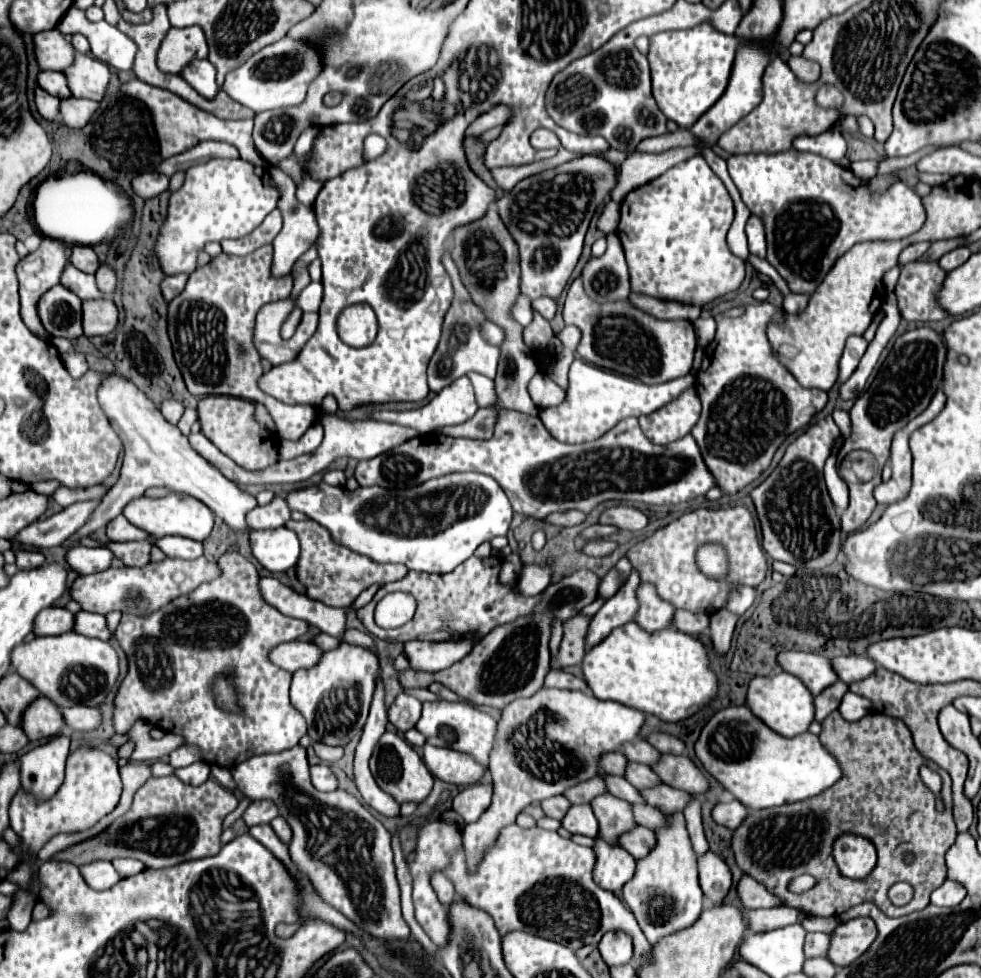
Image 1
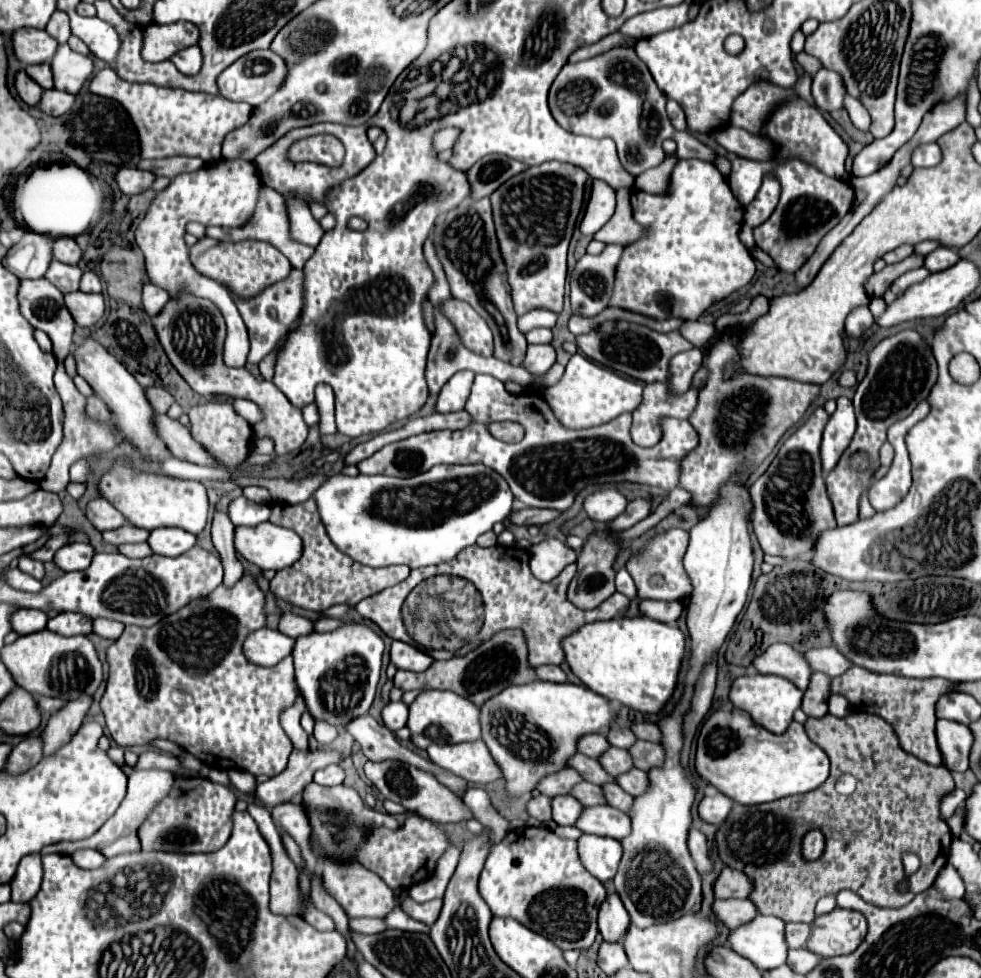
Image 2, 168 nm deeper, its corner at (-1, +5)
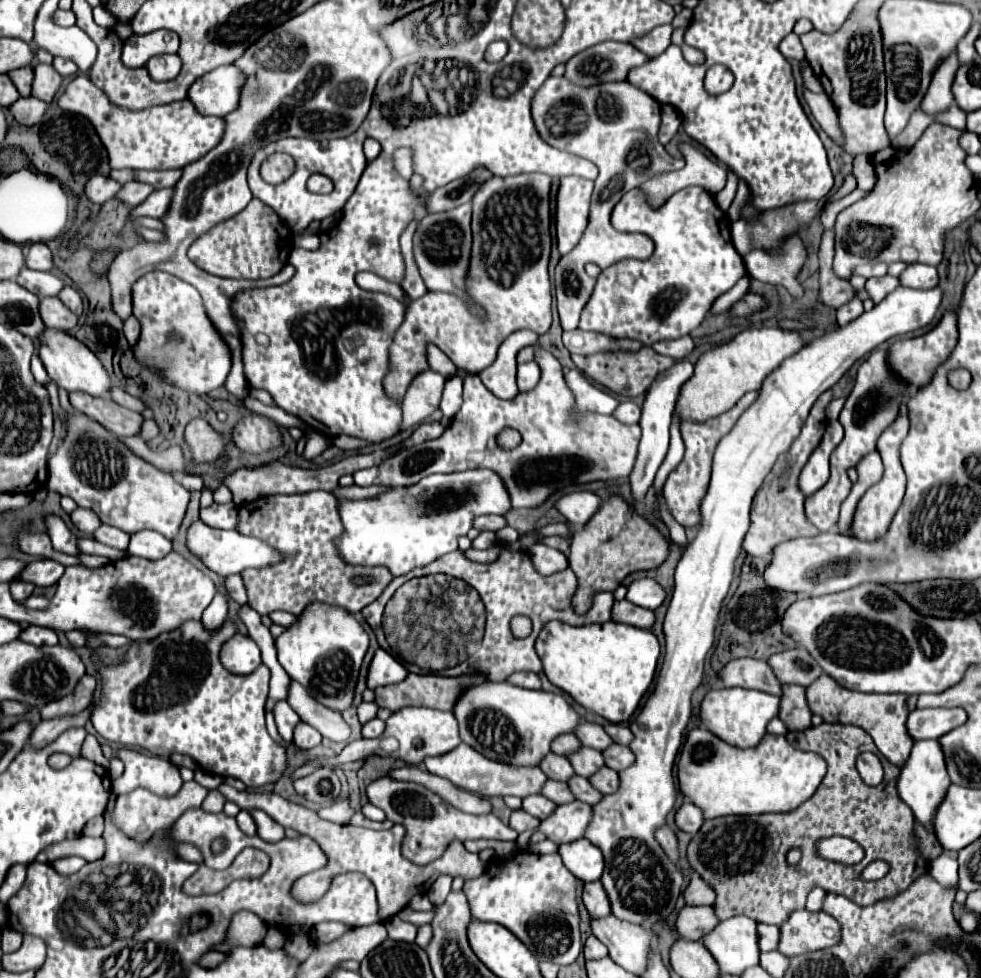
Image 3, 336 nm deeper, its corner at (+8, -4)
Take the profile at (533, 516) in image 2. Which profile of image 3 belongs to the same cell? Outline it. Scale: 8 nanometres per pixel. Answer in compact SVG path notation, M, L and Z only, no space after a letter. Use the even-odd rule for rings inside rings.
M482 515L482 517L478 517L474 521L474 527L480 529L480 531L492 531L492 533L496 533L496 531L508 527L508 523L500 515Z

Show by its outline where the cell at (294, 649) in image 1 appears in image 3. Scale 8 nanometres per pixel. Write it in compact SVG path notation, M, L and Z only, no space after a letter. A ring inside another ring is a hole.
M234 635L222 645L222 665L232 673L252 673L262 665L260 647L248 635Z

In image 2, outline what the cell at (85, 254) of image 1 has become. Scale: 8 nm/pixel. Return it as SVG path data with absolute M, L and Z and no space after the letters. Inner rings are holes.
M57 238L53 242L53 258L63 264L77 264L81 260L81 248L73 238Z

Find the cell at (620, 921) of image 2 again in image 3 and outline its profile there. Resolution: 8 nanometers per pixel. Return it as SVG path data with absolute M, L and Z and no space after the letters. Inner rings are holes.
M586 883L584 893L582 893L582 901L584 901L592 919L604 919L606 915L612 913L602 883Z

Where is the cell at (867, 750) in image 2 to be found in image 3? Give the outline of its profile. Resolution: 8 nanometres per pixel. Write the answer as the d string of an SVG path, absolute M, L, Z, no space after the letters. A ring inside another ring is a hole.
M822 723L818 727L808 727L804 731L790 731L786 735L790 739L790 743L794 743L794 747L802 749L802 751L812 751L818 753L820 757L826 759L828 763L828 771L826 777L822 781L822 787L818 787L816 795L812 799L808 799L806 803L802 803L800 807L796 807L794 811L788 813L764 813L764 815L728 815L728 817L716 817L716 819L708 819L702 825L702 831L698 831L698 835L692 837L690 845L688 845L688 861L690 865L700 873L700 877L710 883L718 895L714 909L718 909L718 917L720 919L730 919L736 915L746 915L758 923L768 923L768 925L782 925L794 911L804 909L806 907L806 899L808 893L818 885L828 893L838 893L848 897L850 901L854 901L860 907L868 907L874 905L876 901L882 899L890 899L900 895L902 891L906 891L920 875L926 875L930 871L930 861L920 853L920 845L918 845L918 837L914 833L914 823L916 817L912 813L912 809L900 799L898 791L896 791L896 781L900 777L900 767L892 765L882 753L878 753L878 747L874 745L872 737L856 725L842 725L842 723ZM864 751L872 751L874 755L878 755L880 763L884 765L884 781L876 787L870 787L862 781L858 769L856 769L856 759L860 753ZM834 835L842 835L848 839L854 839L856 843L860 843L860 847L864 849L864 859L856 865L844 865L838 861L830 861L818 855L816 843L820 839L826 837L834 837ZM792 847L800 847L802 849L802 861L798 865L788 865L786 863L786 853ZM876 859L884 859L890 863L890 871L886 877L878 879L878 881L866 881L862 879L862 869Z

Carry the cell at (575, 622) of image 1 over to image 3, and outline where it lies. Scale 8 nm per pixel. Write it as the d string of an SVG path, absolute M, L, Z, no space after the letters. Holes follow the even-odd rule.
M460 549L454 553L444 555L442 559L436 559L434 563L430 563L430 567L426 569L418 569L412 571L410 575L402 575L402 577L394 577L394 581L390 583L390 587L386 587L384 595L380 595L374 603L370 603L368 607L362 609L362 615L366 619L366 623L372 627L372 631L376 633L376 639L380 643L382 649L390 651L386 639L384 639L384 631L382 631L382 613L386 603L390 601L390 597L394 595L394 591L398 587L402 587L406 581L414 579L414 577L424 577L424 575L434 575L434 573L446 573L450 577L458 577L462 581L466 581L468 585L472 585L478 593L480 599L484 601L486 607L486 631L484 631L484 639L482 639L482 647L478 651L478 661L474 665L476 671L482 671L490 681L506 681L512 673L516 671L532 671L532 673L540 673L542 671L542 661L534 649L534 643L538 639L538 633L542 631L542 627L548 621L562 621L568 625L588 625L588 623L606 623L612 619L612 605L614 605L614 595L612 593L598 593L594 597L594 605L586 615L574 615L572 607L570 607L570 599L576 591L576 575L572 573L572 569L554 573L550 577L540 577L534 567L532 561L526 553L512 553L512 551L502 551L502 555L494 561L494 563L476 563L470 561ZM514 615L526 615L532 619L534 631L530 637L526 639L516 639L510 633L510 619Z

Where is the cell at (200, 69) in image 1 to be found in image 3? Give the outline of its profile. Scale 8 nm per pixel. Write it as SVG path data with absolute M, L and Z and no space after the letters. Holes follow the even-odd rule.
M158 55L150 59L150 63L146 63L146 69L156 81L170 81L178 77L182 69L182 61L178 55Z

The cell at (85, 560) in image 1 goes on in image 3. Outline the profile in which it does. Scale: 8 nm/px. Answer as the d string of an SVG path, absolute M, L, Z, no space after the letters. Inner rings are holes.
M34 559L26 565L26 571L22 571L20 579L30 579L30 583L50 587L58 583L58 579L64 575L64 565L56 563L52 559Z

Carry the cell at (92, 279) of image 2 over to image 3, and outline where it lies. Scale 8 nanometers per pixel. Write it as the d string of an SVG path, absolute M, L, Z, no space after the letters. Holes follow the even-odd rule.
M64 287L64 291L60 291L60 301L66 303L74 313L82 315L82 295L80 295L78 289Z

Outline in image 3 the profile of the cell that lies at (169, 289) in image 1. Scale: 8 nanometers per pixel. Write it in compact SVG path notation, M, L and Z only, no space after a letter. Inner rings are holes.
M130 315L130 317L124 321L124 331L126 331L128 343L134 345L134 343L138 341L138 337L140 337L140 321L138 321L134 315Z

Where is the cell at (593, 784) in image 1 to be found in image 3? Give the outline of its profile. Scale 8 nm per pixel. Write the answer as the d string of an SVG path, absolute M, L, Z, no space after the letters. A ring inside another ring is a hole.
M460 743L456 749L448 751L444 755L426 757L424 765L430 773L446 777L460 789L466 789L466 791L472 791L472 793L478 793L484 797L516 795L516 797L524 799L528 795L540 795L544 783L548 781L548 777L538 767L506 767L504 763L494 763L494 761L486 759L484 755L480 755L466 743Z

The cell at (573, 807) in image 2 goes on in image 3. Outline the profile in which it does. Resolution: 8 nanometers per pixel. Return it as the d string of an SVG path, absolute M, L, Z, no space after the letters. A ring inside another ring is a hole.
M530 795L530 797L522 799L522 809L528 811L530 815L538 817L540 821L544 821L544 819L548 819L554 813L556 805L550 799L546 799L544 795L536 795L536 797Z

